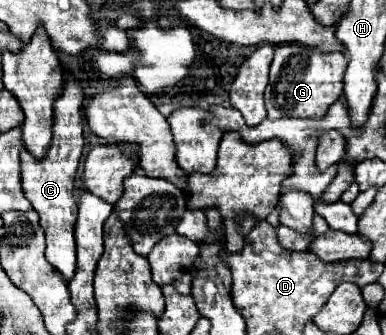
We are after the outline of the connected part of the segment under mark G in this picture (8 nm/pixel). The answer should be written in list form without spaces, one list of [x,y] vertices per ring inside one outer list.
[[[299,44],[277,46],[271,62],[271,80],[265,90],[267,118],[323,118],[327,108],[343,94],[345,68],[347,56],[343,52],[319,52]]]

